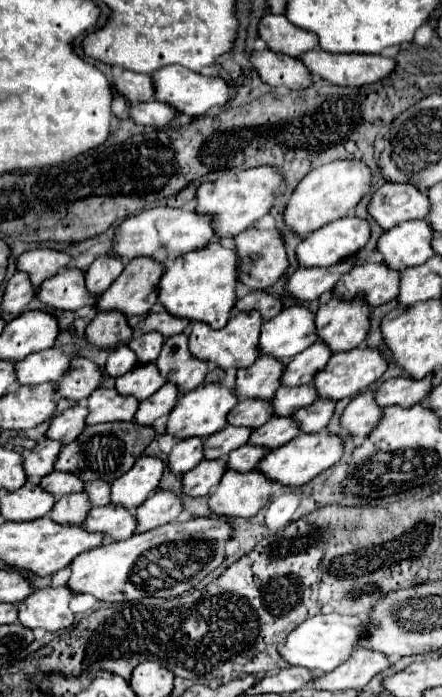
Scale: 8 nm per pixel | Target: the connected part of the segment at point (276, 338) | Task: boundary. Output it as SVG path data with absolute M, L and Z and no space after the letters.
M303 305L283 309L261 327L259 349L263 355L291 359L317 341L315 313Z

